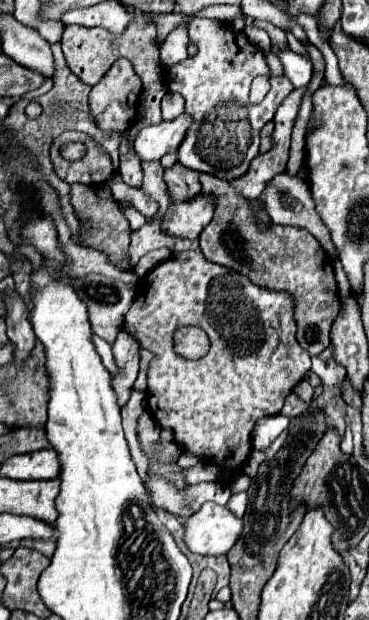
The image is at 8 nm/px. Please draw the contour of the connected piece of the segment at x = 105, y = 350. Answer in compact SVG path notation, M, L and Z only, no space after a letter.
M93 334L93 344L95 344L95 350L97 350L97 354L101 356L101 362L103 362L103 366L109 370L109 372L115 372L115 364L113 364L113 356L111 356L111 346L107 344L107 342L103 342L99 336L95 336Z

